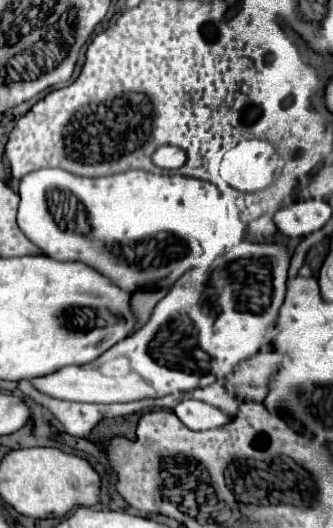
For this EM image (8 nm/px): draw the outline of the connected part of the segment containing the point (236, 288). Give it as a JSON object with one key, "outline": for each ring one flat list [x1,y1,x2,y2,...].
{"outline":[[244,239,240,241,238,245,234,245,228,253,220,255,214,263,212,269,190,269,186,271,172,287,170,291,166,293,164,299,158,301,158,305,154,307,152,311,152,317,150,321,138,331,134,333,132,337,116,343,114,347,110,347,106,353,102,353,96,361,92,363,86,363,82,367,62,367,62,371,54,371,50,375,44,375,44,377,36,377,32,379,32,385,48,395,48,397,54,397,54,399,62,399,62,401,78,401,78,403,126,403,126,401,136,401,136,399,144,399,144,397,162,397,162,395,170,395,174,391,190,391,190,389,196,389,196,387,206,387,206,385,212,385,216,379,228,375,236,363,240,363,242,359,248,359,252,357,260,347,262,343,266,343,266,337,274,331,274,323,276,323,276,317,278,317,278,309,284,301,284,295,286,295,286,279,288,279,288,267,290,267,290,249,282,243,256,243,256,241,250,241,250,239]]}

